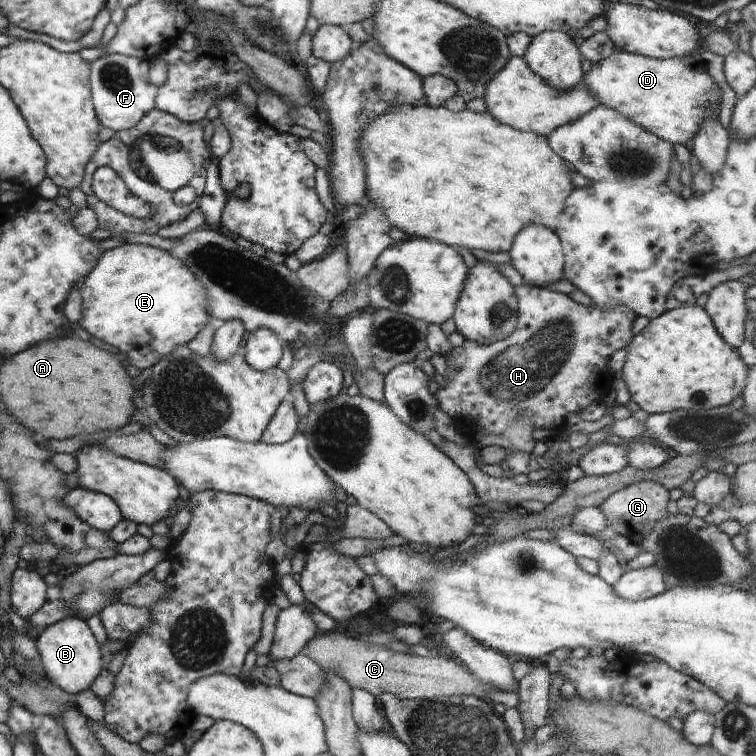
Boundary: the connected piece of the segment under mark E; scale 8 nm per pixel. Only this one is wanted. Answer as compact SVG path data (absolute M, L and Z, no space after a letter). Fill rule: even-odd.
M126 243L117 248L105 250L102 256L100 256L98 264L94 266L94 270L86 276L84 284L80 287L80 292L83 300L82 312L84 312L84 316L80 318L80 326L86 330L88 339L92 339L96 343L112 349L124 360L133 375L145 376L156 362L160 362L160 359L164 355L170 354L176 346L186 346L204 330L206 324L210 324L213 321L213 317L208 314L208 296L206 296L206 290L204 290L204 286L200 284L200 280L198 280L180 260L176 260L170 252L146 244Z

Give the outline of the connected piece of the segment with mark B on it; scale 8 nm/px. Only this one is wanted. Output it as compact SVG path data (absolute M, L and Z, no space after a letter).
M78 616L60 619L41 632L36 642L49 681L73 696L90 690L92 682L102 670L102 650L85 619Z

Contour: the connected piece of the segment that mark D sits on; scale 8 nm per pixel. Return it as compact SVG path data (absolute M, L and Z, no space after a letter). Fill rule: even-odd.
M626 51L613 52L608 58L592 64L592 68L587 74L583 75L583 78L588 92L594 98L598 98L602 105L620 112L622 116L626 116L634 124L642 126L644 130L648 130L648 132L656 134L658 138L674 145L689 146L694 140L694 136L700 132L704 118L712 112L719 114L722 104L723 92L708 74L707 63L700 54L656 60L656 58Z

